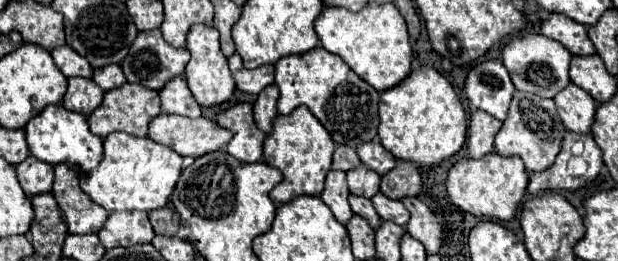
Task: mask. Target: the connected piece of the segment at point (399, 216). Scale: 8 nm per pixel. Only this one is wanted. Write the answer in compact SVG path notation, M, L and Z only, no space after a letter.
M383 193L375 195L375 199L371 199L371 201L373 201L373 207L381 215L383 221L393 221L397 225L405 225L409 221L409 211L403 207L401 201L387 199Z

